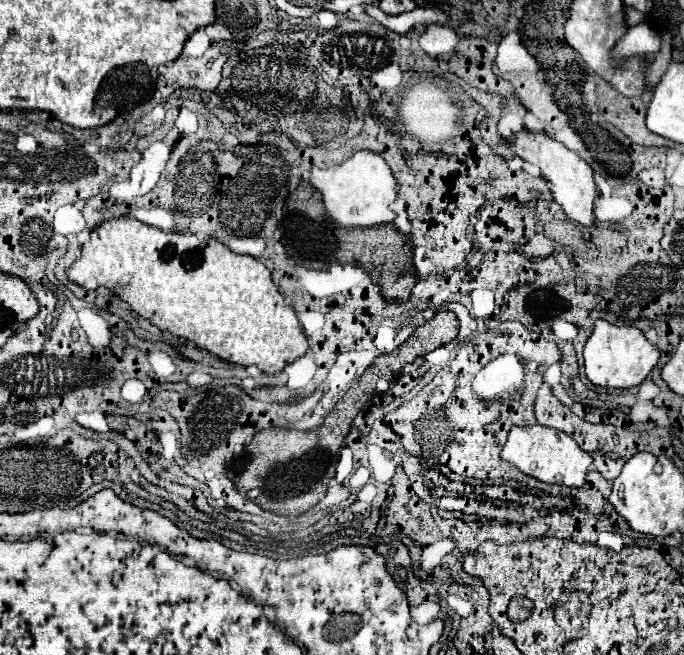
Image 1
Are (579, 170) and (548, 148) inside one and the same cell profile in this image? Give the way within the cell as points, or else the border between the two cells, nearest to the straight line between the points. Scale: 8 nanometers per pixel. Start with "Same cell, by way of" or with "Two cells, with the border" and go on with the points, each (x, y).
Same cell, by way of (564, 157)

